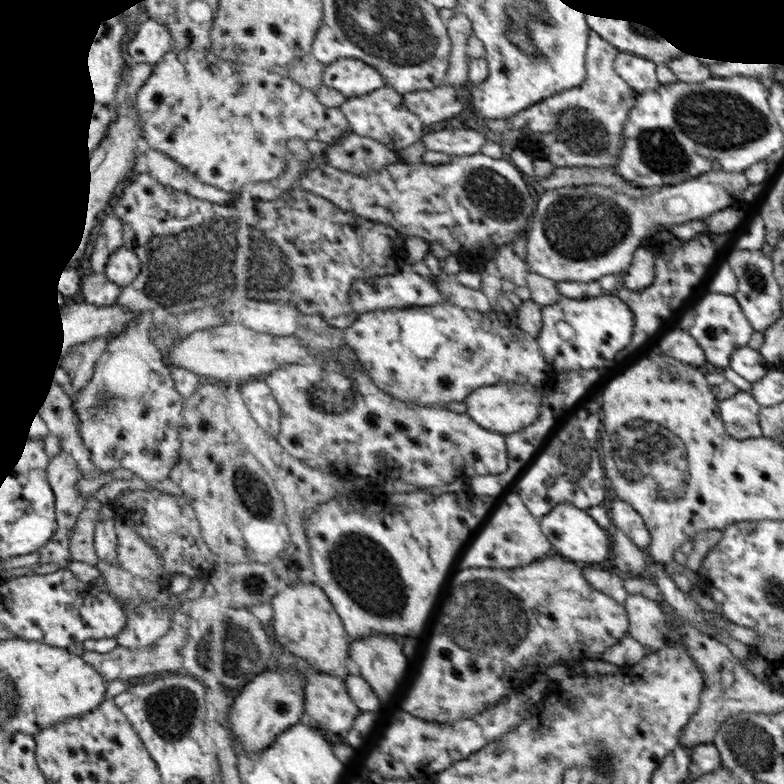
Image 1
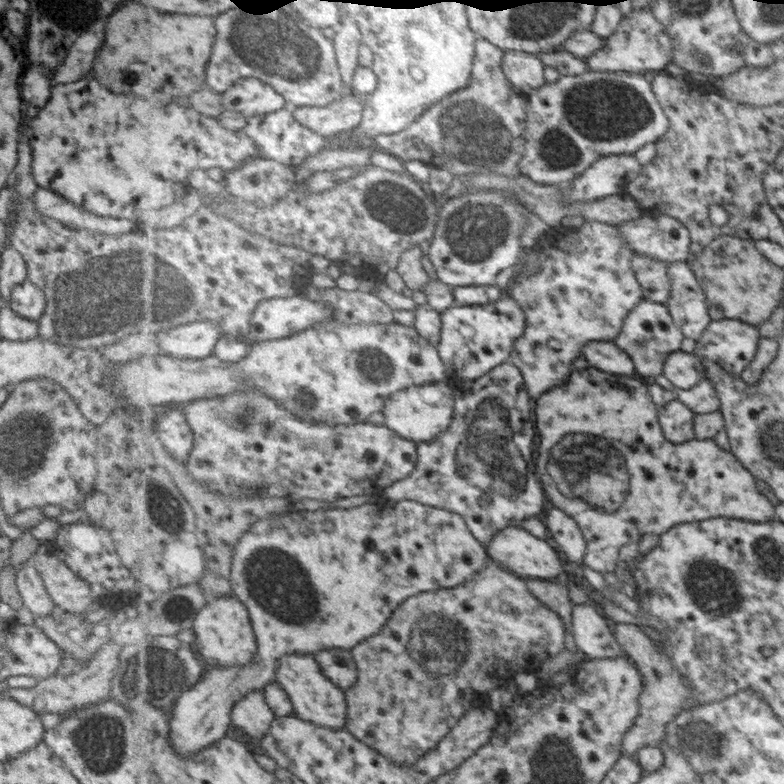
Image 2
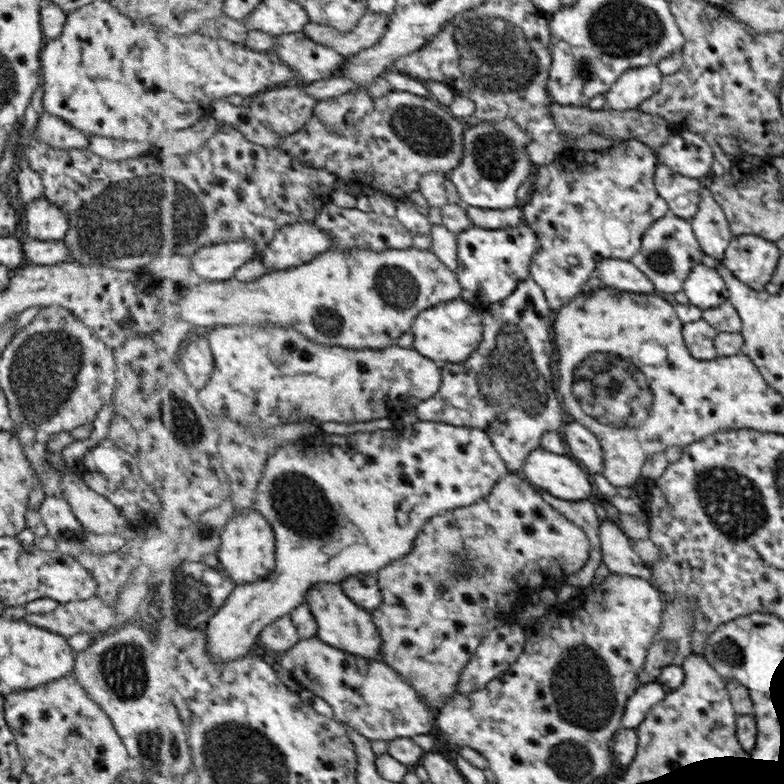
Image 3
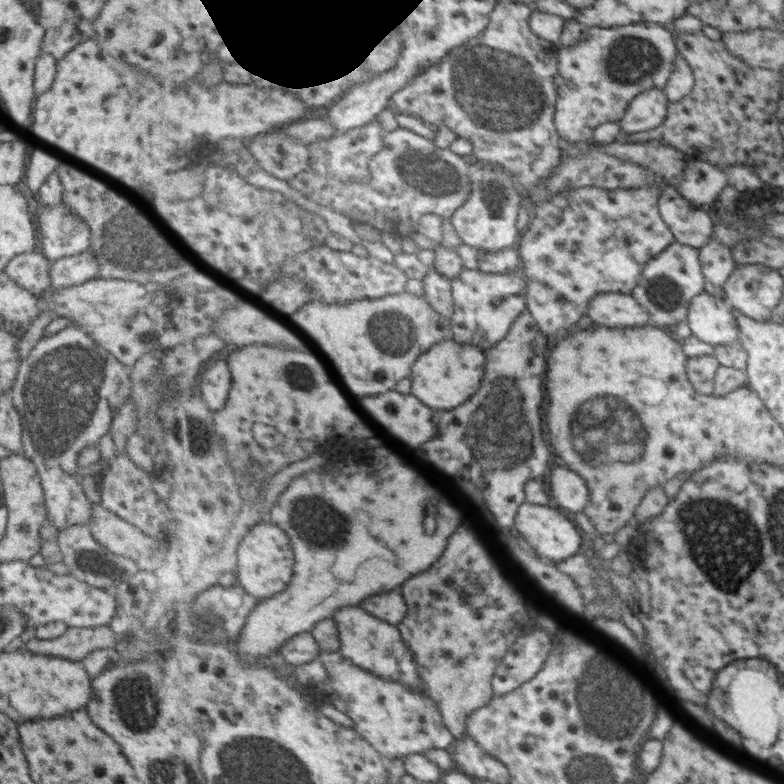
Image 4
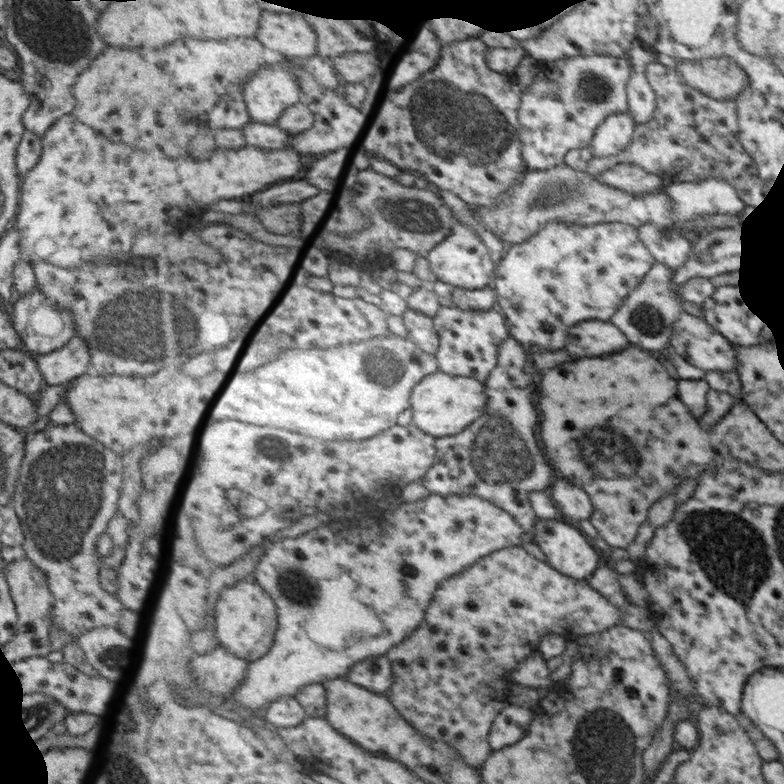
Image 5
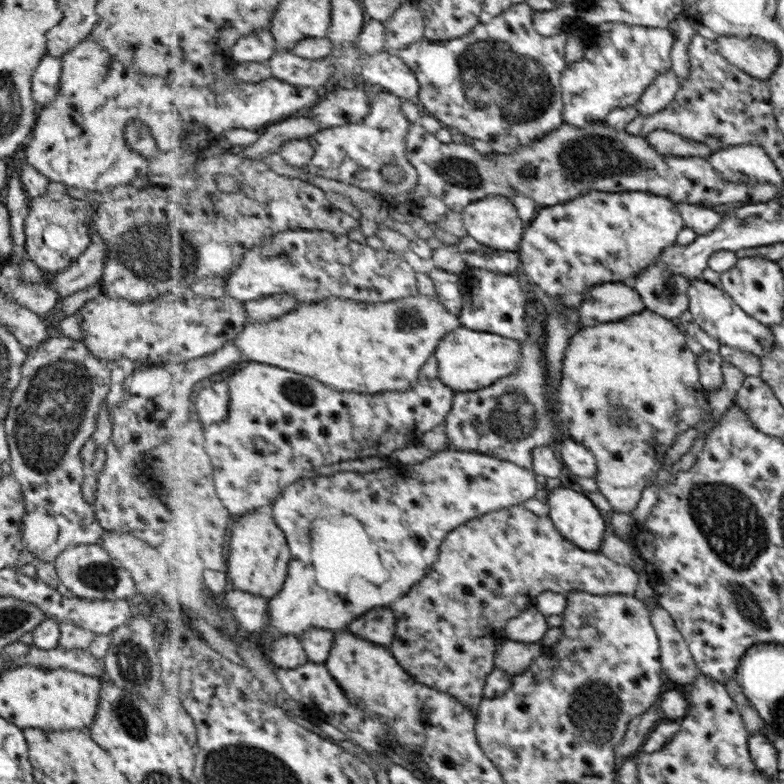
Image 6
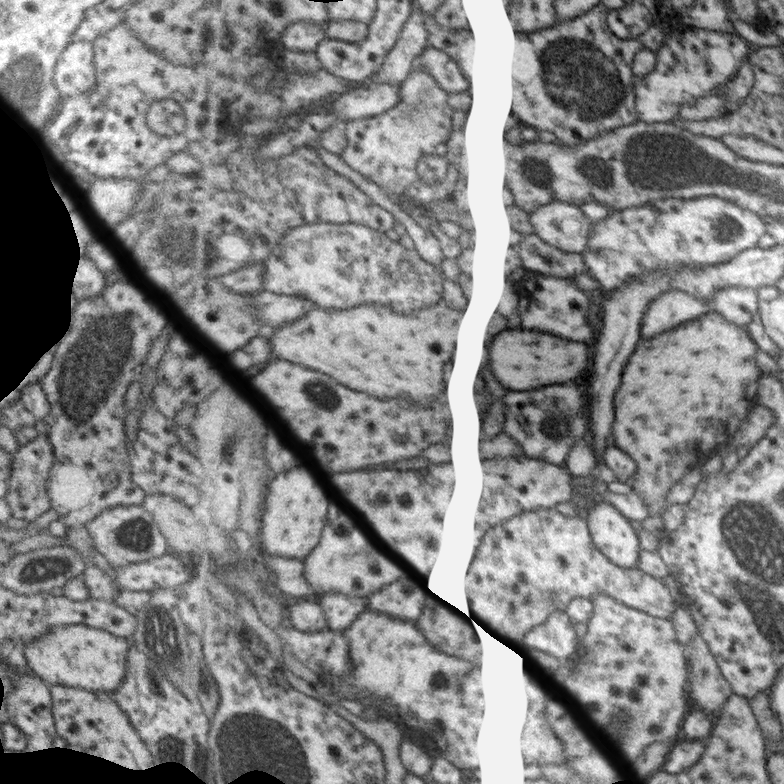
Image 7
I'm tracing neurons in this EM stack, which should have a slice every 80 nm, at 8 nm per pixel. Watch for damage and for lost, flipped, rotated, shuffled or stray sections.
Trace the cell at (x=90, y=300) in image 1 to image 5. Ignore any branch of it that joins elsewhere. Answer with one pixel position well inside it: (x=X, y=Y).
(x=65, y=365)

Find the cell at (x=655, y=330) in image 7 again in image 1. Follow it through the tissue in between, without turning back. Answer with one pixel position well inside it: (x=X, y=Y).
(x=678, y=345)

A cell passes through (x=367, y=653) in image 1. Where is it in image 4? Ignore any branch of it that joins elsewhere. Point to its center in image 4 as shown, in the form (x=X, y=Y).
(x=377, y=646)

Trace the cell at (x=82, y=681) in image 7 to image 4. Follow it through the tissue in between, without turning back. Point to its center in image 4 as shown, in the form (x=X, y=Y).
(x=26, y=688)

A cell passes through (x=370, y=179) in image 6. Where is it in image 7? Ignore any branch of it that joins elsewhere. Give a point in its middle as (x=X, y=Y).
(x=386, y=149)

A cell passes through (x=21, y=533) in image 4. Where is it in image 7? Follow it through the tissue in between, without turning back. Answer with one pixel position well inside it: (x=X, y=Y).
(x=27, y=497)

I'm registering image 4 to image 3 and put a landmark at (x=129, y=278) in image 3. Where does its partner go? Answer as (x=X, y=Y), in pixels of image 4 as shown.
(x=149, y=294)

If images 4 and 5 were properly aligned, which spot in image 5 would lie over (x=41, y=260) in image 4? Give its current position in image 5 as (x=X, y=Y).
(x=24, y=357)

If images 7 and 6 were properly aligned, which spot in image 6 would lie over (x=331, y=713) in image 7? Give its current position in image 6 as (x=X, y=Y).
(x=322, y=741)

